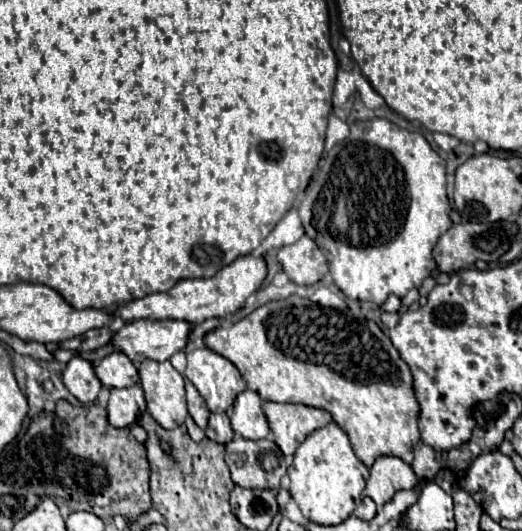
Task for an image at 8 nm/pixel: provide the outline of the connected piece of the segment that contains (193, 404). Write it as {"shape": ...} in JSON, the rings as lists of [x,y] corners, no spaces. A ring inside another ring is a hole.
{"shape":[[[186,380],[186,396],[188,396],[188,412],[190,416],[194,418],[194,422],[206,430],[208,426],[208,416],[210,416],[210,410],[206,408],[206,402],[204,398],[198,394],[198,390],[192,386],[192,382]]]}

